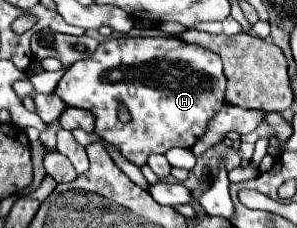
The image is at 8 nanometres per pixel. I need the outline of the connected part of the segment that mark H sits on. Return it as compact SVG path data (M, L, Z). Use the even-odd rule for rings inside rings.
M122 36L122 38L116 38L116 40L108 40L108 42L102 42L98 46L98 50L86 58L86 60L80 60L76 64L72 64L64 76L60 78L58 86L56 86L56 94L68 104L68 106L76 106L76 108L84 108L84 110L90 110L94 116L96 116L96 130L94 134L98 134L106 144L114 146L116 150L122 152L122 156L136 164L136 166L144 166L148 156L150 154L166 154L170 148L174 146L180 146L180 148L192 148L194 142L198 142L198 138L202 138L202 134L208 130L208 122L214 118L214 114L218 114L218 110L224 106L224 96L226 96L226 76L224 76L224 70L222 70L222 60L216 52L210 52L198 44L188 44L188 42L182 42L180 38L130 38L130 36ZM120 104L124 104L130 112L130 122L122 122L118 118L118 110L120 110Z

